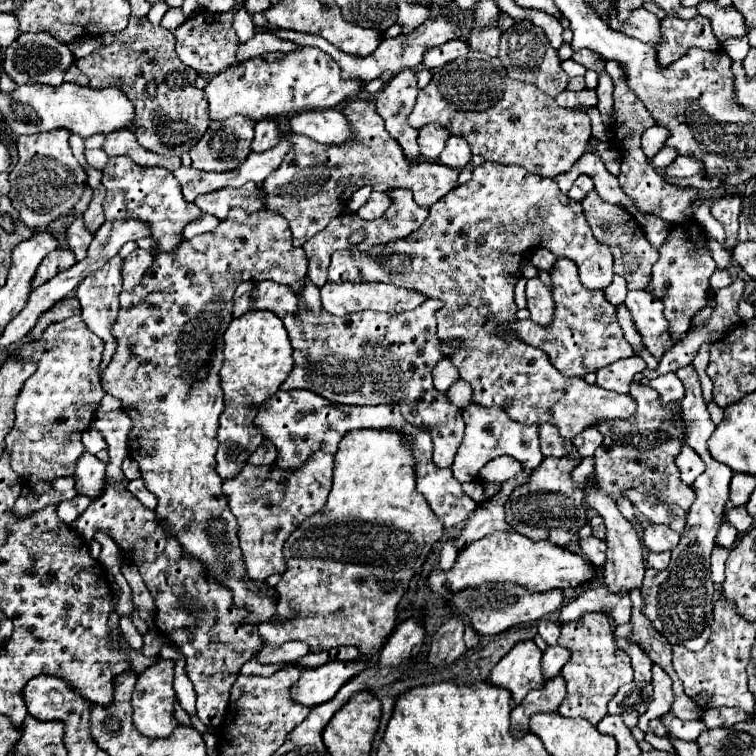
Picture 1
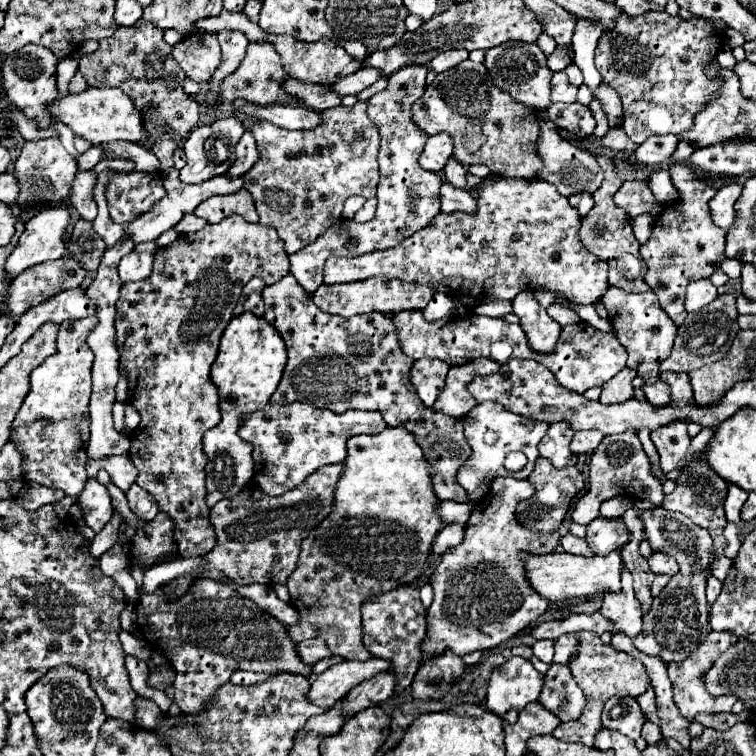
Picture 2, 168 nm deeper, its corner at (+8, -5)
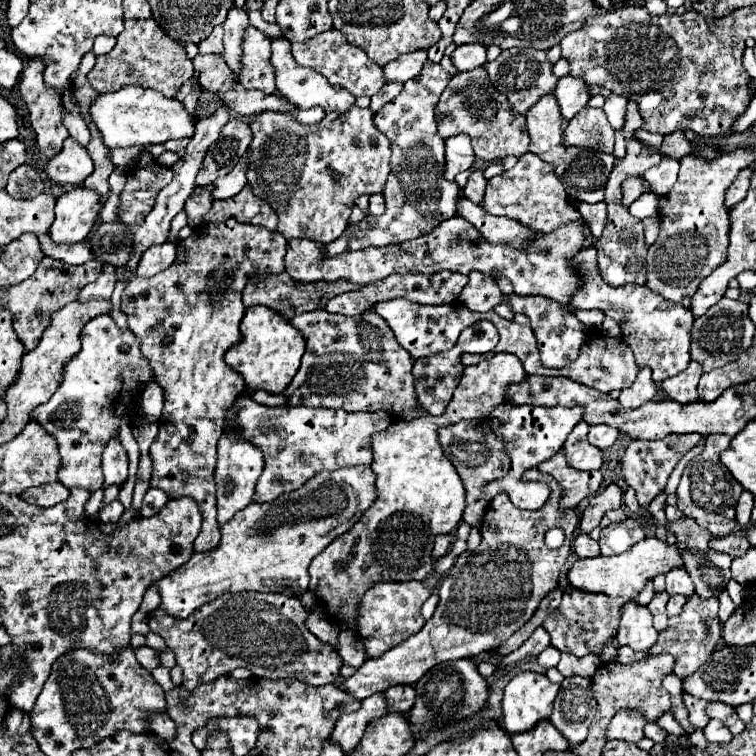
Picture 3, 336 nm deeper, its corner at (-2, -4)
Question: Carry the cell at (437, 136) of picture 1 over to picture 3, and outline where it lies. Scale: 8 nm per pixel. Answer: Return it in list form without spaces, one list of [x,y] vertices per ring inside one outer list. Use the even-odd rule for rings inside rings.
[[[456,135],[446,139],[446,171],[444,177],[448,181],[454,181],[454,177],[460,171],[466,171],[472,167],[476,155],[474,149],[470,145],[470,139],[466,139],[466,135]]]

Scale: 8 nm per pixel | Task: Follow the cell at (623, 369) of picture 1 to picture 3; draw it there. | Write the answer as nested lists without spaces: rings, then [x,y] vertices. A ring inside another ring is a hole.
[[[640,369],[636,381],[632,387],[620,393],[620,405],[624,409],[636,409],[648,401],[652,401],[658,395],[658,385],[652,381],[652,371],[650,369]]]

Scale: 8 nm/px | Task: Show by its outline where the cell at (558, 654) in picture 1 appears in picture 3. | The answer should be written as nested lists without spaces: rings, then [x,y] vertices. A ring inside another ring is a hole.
[[[578,675],[566,677],[554,701],[554,713],[550,721],[554,727],[558,727],[562,737],[568,739],[570,749],[586,741],[594,713],[596,699],[590,691],[590,679]]]

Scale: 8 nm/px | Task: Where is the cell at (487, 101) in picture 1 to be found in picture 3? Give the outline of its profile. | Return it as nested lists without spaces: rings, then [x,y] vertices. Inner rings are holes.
[[[484,67],[458,73],[450,79],[436,107],[436,117],[438,131],[444,139],[466,133],[472,139],[476,157],[482,161],[502,161],[508,155],[522,157],[528,151],[530,139],[526,135],[524,115],[514,115],[508,99],[500,91],[492,89]]]

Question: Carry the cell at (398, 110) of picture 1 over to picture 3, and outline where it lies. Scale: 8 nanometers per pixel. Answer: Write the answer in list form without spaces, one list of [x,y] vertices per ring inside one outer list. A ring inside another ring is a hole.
[[[428,61],[418,77],[404,83],[398,97],[386,103],[376,115],[374,125],[382,131],[392,147],[390,175],[384,185],[386,211],[380,217],[366,217],[358,225],[348,225],[340,239],[326,245],[326,253],[338,255],[354,249],[384,247],[390,243],[402,243],[430,233],[442,221],[458,215],[458,185],[444,177],[444,137],[438,135],[438,121],[434,107],[442,91],[448,87],[450,73],[440,65]]]

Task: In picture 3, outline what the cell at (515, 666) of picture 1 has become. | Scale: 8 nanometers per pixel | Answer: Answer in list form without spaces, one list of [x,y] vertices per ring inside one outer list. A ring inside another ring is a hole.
[[[524,671],[520,675],[516,675],[504,691],[504,699],[502,699],[502,725],[508,733],[526,733],[530,729],[536,727],[536,723],[540,723],[542,719],[550,719],[552,715],[552,703],[556,699],[560,685],[550,683],[546,675],[540,673],[532,673],[532,671]]]

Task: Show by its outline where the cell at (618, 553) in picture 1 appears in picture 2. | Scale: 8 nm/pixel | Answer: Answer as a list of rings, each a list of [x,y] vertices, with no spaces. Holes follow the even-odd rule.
[[[624,568],[622,570],[622,590],[620,592],[606,592],[602,596],[602,616],[616,624],[614,632],[626,632],[630,638],[636,636],[642,628],[642,610],[640,602],[632,590],[632,574]]]

